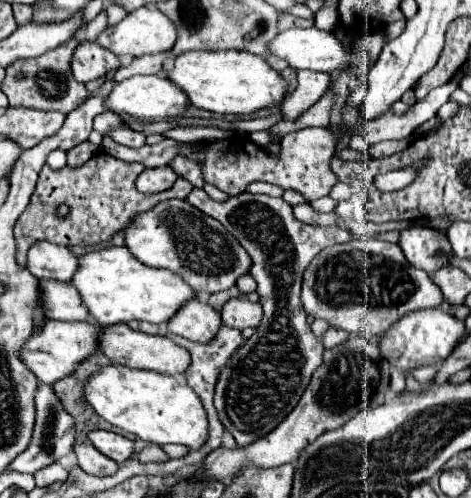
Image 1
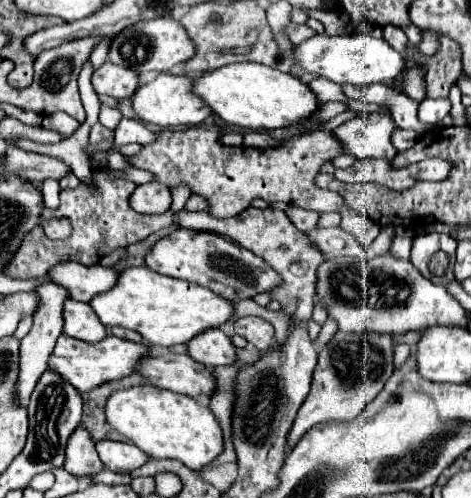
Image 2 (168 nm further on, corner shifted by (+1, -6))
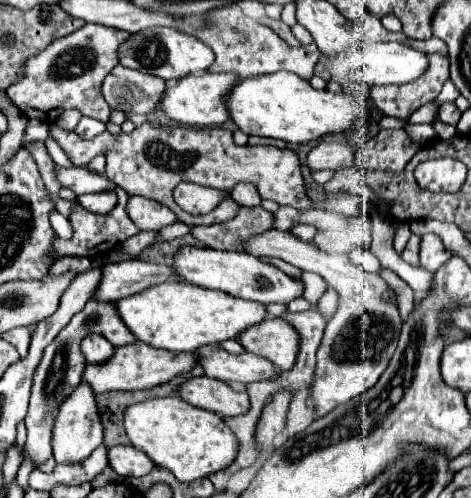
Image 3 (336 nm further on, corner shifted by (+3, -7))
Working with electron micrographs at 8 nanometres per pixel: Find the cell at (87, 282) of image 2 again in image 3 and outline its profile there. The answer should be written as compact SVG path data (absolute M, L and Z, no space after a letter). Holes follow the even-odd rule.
M137 258L123 260L117 264L107 264L101 268L101 282L91 294L91 300L99 300L99 302L119 300L173 278L175 274L169 266L151 264Z

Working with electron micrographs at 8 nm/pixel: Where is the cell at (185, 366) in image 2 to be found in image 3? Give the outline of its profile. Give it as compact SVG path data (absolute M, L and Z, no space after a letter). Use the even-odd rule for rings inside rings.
M189 376L179 384L179 396L197 408L221 414L223 418L249 410L249 396L245 392L233 390L229 384L209 376Z

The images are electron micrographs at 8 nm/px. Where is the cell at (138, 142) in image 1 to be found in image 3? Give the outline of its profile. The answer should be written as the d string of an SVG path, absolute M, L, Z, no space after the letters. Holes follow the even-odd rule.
M81 118L79 120L79 126L75 128L75 132L81 136L81 138L95 138L95 134L101 134L105 132L107 126L99 120L91 120L91 118Z

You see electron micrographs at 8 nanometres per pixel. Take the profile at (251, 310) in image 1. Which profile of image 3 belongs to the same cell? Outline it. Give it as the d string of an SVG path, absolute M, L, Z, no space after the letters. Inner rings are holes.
M267 318L263 324L247 328L247 332L239 336L239 342L245 350L273 362L279 370L289 370L297 358L297 332L279 318Z

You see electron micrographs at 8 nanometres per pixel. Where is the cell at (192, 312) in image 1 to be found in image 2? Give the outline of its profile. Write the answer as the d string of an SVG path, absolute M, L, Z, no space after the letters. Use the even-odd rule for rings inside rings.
M221 329L197 335L197 339L189 341L187 347L189 355L205 367L227 367L237 361L237 349Z

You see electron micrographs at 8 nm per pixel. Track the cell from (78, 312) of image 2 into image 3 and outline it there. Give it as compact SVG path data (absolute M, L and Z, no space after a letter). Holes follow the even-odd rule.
M95 334L95 336L85 336L81 340L81 352L83 352L83 356L85 356L87 362L101 364L107 358L111 358L113 346L111 346L111 342L107 342L107 338Z

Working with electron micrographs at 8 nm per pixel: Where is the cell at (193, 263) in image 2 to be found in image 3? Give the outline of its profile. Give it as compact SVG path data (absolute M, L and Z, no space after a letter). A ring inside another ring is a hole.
M181 246L173 256L173 272L195 286L211 288L211 290L223 290L231 296L243 298L243 300L255 300L261 304L287 304L303 294L303 282L287 276L273 264L263 262L257 256L251 256L247 252L227 252L227 250L213 250L213 248L197 248L197 246Z

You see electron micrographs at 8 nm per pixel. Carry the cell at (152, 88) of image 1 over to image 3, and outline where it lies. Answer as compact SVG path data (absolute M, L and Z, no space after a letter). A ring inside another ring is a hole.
M209 72L187 74L187 76L179 78L173 86L165 88L159 108L167 118L171 118L177 124L185 124L185 126L223 124L225 120L229 120L229 112L223 106L223 96L233 88L233 84L237 80L239 78L235 74L209 74Z

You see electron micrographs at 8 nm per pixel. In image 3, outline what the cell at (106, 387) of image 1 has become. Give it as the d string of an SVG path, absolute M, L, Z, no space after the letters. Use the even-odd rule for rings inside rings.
M179 396L151 398L151 400L143 400L139 404L131 404L123 412L123 426L125 426L125 432L131 440L131 444L137 450L143 450L157 466L171 470L181 482L193 482L193 480L209 476L211 472L223 470L233 462L233 458L237 454L237 438L225 426L223 418L209 412L209 410L201 410L197 406L191 406L191 404L183 402Z

